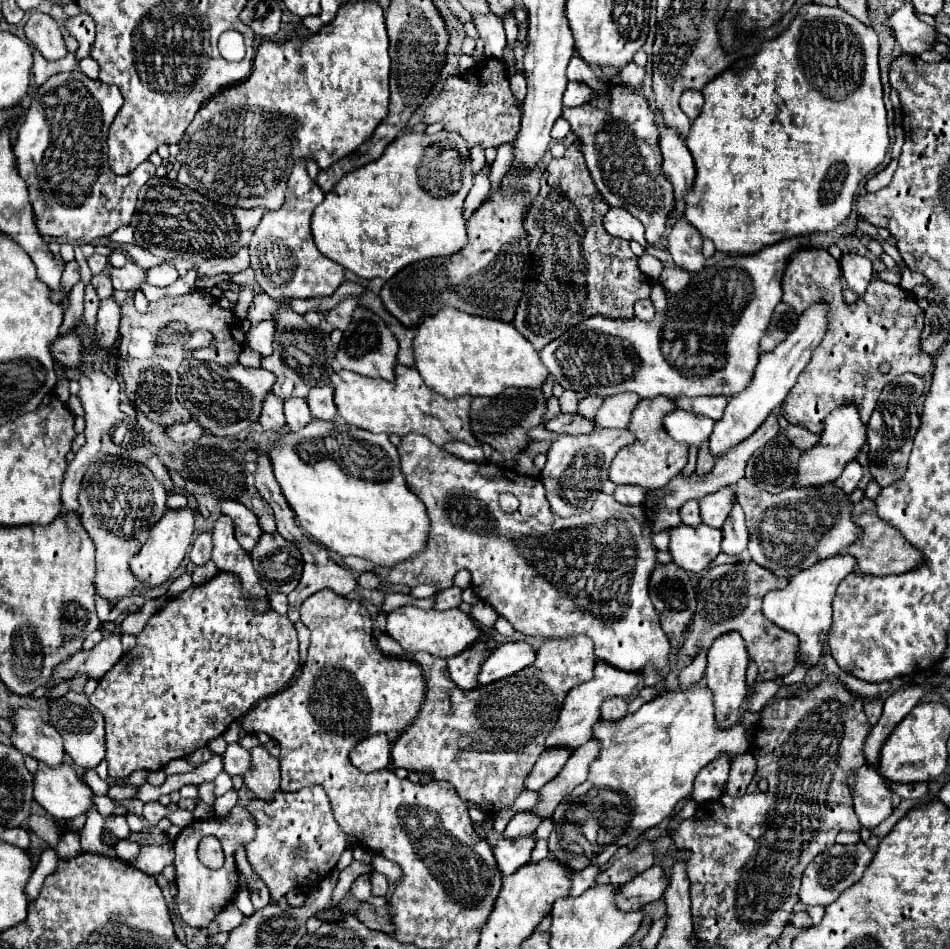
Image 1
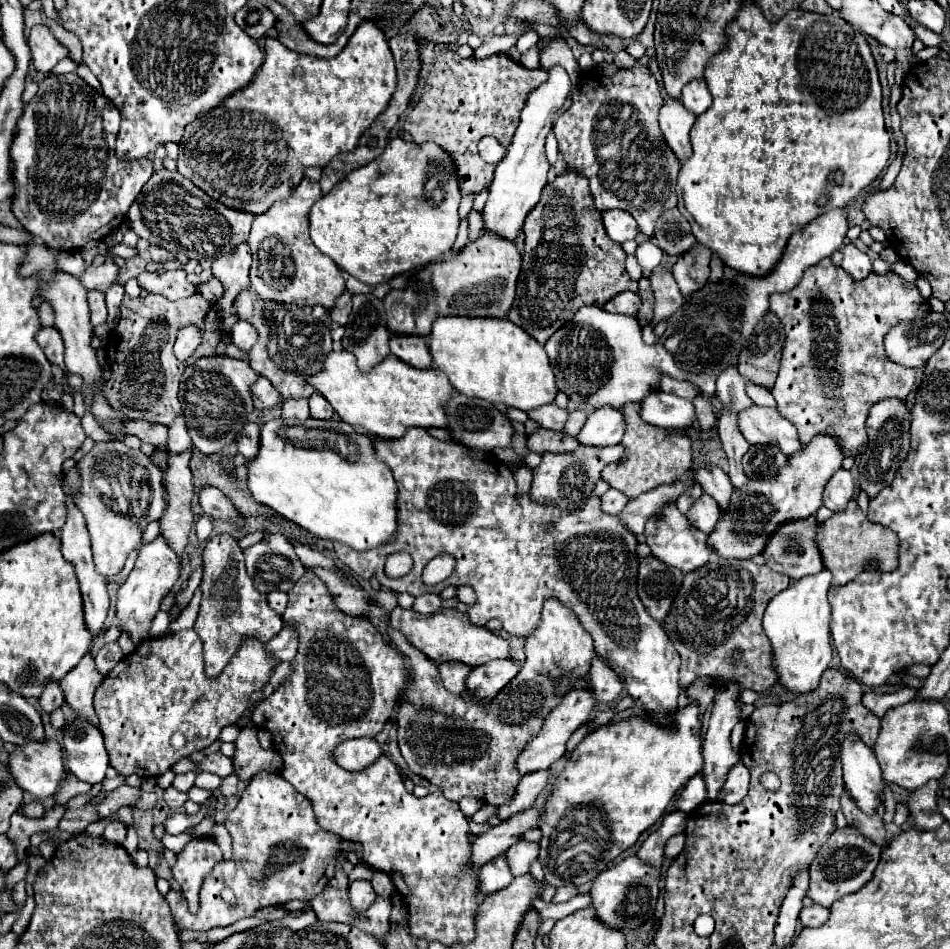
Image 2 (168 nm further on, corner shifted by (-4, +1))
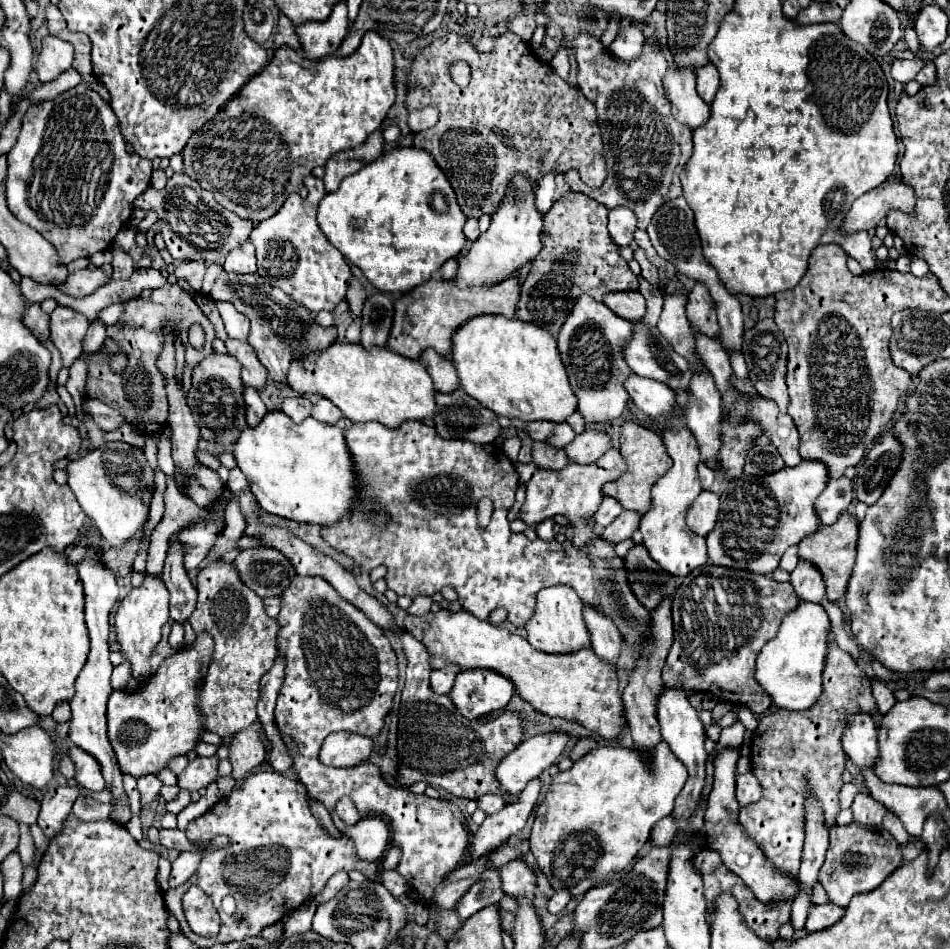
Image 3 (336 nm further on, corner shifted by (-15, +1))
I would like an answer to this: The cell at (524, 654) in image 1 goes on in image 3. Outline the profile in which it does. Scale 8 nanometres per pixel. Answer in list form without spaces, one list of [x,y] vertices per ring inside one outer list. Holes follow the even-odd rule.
[[[463,670],[449,692],[459,714],[477,720],[495,710],[503,710],[515,688],[507,678],[491,670]]]

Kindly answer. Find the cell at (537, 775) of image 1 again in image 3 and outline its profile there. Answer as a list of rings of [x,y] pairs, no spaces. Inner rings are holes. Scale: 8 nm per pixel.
[[[535,778],[535,782],[529,782],[525,786],[525,790],[519,794],[519,800],[515,804],[507,804],[503,810],[485,818],[485,822],[471,838],[469,860],[501,848],[511,836],[515,836],[525,826],[531,810],[537,804],[539,788],[541,782]]]

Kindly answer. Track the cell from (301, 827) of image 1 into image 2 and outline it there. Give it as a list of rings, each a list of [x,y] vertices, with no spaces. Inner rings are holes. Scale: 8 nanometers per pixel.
[[[264,772],[252,778],[224,826],[234,842],[234,858],[220,862],[204,880],[200,890],[200,912],[196,916],[188,914],[184,898],[174,890],[166,896],[178,928],[206,932],[248,918],[254,910],[264,906],[280,906],[290,900],[312,900],[334,876],[340,838],[332,832],[324,832],[320,822],[316,822],[312,802],[294,790],[280,774]],[[224,888],[234,892],[236,904],[228,904],[222,898]]]

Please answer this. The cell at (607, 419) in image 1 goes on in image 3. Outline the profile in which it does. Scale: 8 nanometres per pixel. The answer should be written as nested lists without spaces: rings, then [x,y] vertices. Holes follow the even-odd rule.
[[[589,428],[583,434],[579,434],[571,444],[567,444],[563,450],[569,462],[591,464],[597,462],[609,448],[611,448],[611,438],[605,432]]]

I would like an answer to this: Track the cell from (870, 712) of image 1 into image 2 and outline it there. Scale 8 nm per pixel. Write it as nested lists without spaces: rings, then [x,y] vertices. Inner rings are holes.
[[[906,686],[906,688],[900,688],[898,692],[866,692],[864,694],[864,698],[862,698],[862,702],[864,702],[864,706],[874,714],[874,716],[878,716],[878,718],[882,718],[888,710],[892,710],[892,708],[896,708],[896,706],[900,706],[900,704],[906,704],[906,702],[910,702],[912,698],[914,698],[914,688],[910,688],[910,686]]]

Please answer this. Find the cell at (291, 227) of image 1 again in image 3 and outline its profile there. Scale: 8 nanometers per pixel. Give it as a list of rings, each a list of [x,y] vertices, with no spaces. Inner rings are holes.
[[[307,176],[303,184],[309,196],[303,200],[299,194],[291,194],[275,216],[255,224],[249,240],[257,248],[257,272],[263,282],[281,288],[297,304],[307,306],[311,312],[333,312],[347,292],[351,268],[345,264],[343,254],[325,238],[317,224],[317,206],[327,194],[323,182],[315,176]]]

